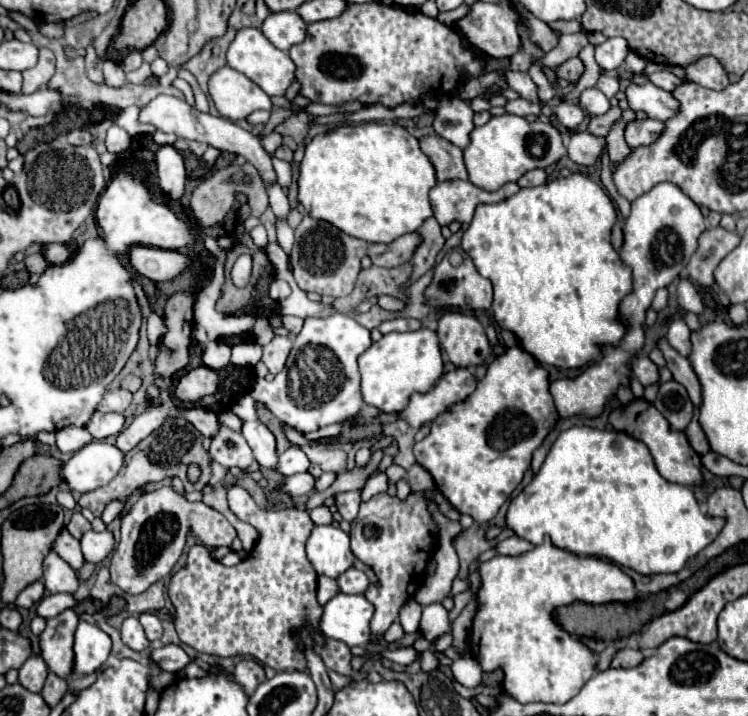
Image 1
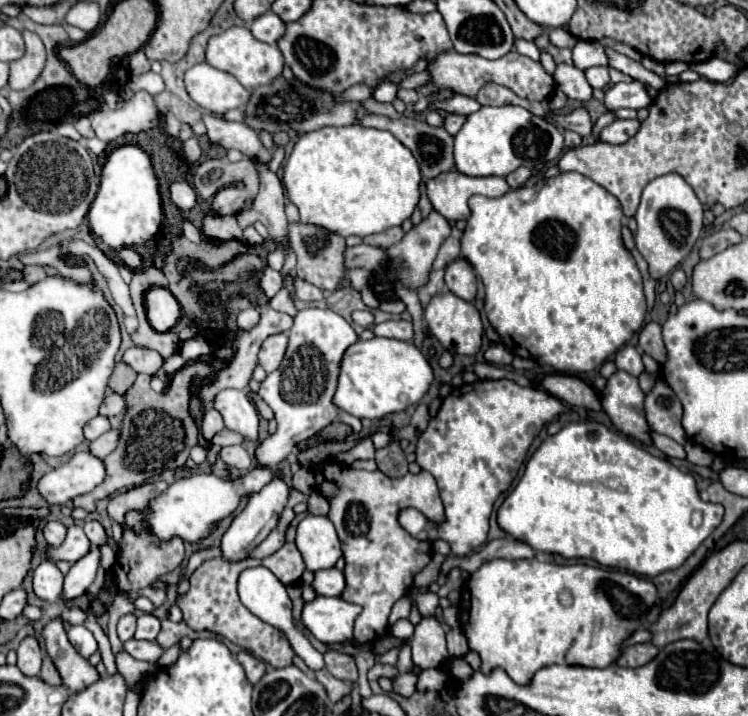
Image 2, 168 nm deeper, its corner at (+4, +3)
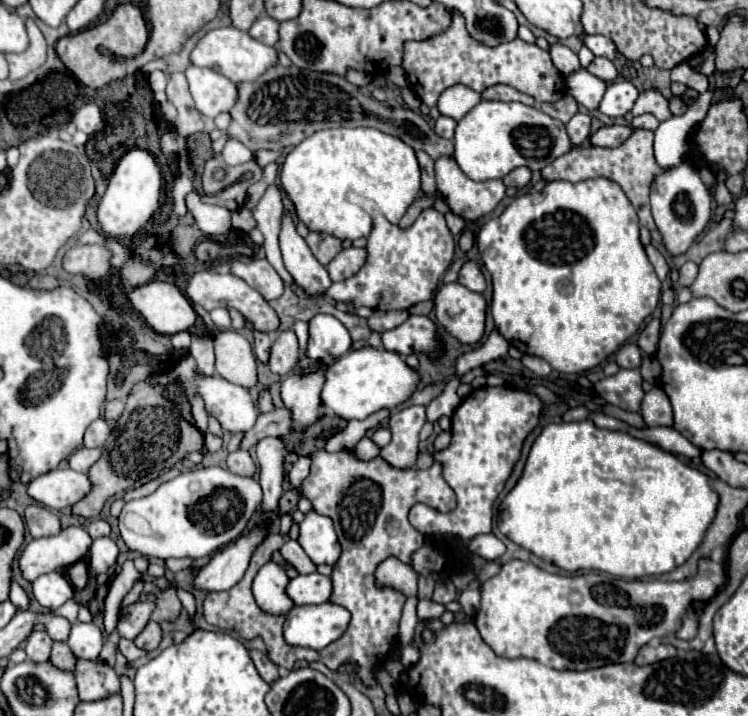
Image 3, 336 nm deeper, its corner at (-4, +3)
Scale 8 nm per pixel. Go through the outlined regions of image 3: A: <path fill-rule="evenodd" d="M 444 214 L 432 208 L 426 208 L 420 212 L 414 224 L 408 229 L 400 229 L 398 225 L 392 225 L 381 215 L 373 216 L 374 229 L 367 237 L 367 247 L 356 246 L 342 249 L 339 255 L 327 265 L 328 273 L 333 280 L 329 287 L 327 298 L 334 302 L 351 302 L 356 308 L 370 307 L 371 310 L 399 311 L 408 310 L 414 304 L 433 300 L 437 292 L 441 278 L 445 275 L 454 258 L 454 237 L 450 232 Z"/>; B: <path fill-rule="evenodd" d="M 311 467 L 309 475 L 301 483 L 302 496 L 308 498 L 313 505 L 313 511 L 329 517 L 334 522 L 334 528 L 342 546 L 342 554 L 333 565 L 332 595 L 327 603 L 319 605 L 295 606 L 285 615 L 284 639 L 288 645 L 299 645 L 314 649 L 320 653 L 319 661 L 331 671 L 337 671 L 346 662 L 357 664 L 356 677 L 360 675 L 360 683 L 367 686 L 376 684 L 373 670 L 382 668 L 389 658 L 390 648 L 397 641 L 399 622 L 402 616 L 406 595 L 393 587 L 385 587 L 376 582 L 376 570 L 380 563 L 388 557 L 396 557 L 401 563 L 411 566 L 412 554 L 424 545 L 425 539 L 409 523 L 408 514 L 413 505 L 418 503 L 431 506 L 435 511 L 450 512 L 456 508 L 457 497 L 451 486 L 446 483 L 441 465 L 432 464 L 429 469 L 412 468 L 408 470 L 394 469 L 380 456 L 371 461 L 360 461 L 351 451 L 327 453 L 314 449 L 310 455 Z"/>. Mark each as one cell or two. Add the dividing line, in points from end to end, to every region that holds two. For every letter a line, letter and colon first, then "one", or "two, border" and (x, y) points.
A: two, border (366, 248), (366, 261), (363, 265), (347, 278), (333, 282)
B: two, border (329, 600), (343, 606), (350, 613), (350, 618), (347, 629), (336, 640), (318, 651)

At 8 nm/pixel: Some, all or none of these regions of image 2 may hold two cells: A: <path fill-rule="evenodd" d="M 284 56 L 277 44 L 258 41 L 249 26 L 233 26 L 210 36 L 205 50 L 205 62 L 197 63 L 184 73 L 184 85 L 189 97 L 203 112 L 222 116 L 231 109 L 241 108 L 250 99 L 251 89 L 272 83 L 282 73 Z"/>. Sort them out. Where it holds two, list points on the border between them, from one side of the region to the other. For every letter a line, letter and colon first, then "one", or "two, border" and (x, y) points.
A: two, border (205, 62), (215, 68), (228, 72), (245, 88), (250, 90)

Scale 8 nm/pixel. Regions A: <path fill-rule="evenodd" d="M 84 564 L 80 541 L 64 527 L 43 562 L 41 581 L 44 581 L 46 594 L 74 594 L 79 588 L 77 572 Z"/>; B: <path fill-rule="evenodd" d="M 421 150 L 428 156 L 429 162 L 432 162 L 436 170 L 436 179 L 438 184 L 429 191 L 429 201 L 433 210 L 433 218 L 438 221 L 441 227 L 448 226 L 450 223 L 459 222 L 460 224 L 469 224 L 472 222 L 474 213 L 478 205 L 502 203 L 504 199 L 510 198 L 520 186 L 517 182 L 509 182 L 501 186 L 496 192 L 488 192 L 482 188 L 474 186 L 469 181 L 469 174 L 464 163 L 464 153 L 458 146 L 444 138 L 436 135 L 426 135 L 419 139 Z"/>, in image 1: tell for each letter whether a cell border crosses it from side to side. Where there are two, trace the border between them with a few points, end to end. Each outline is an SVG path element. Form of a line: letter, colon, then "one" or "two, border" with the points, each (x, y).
A: two, border (53, 548), (65, 561), (76, 573)
B: two, border (468, 181), (454, 178), (438, 182)

